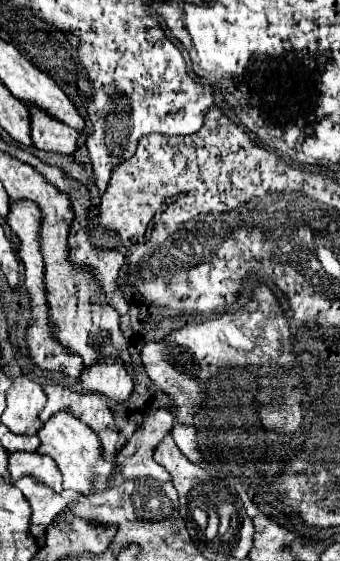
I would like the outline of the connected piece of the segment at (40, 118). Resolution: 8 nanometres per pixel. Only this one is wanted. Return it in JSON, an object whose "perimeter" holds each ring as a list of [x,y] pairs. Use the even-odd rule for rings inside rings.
{"perimeter":[[[32,102],[26,104],[30,112],[30,134],[32,144],[40,150],[50,150],[58,154],[72,154],[76,148],[78,132],[72,130],[68,124],[60,122],[58,118],[50,116],[40,106],[32,106]]]}

